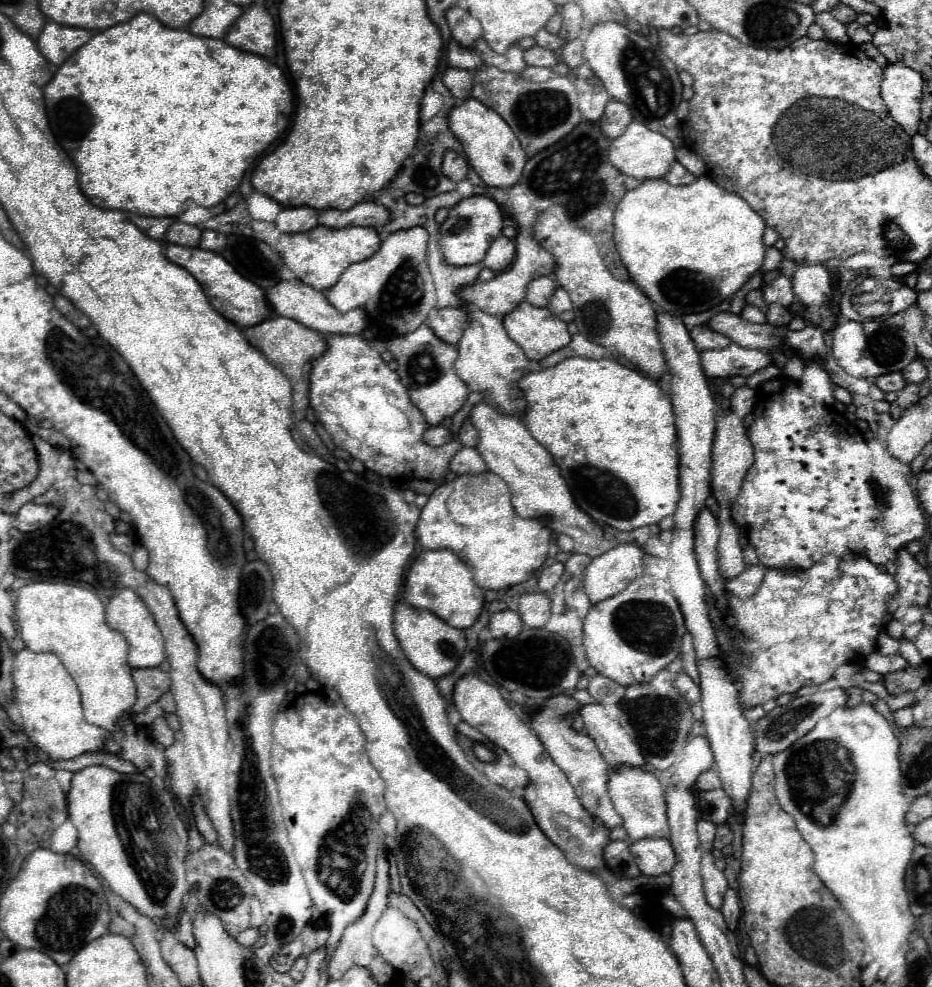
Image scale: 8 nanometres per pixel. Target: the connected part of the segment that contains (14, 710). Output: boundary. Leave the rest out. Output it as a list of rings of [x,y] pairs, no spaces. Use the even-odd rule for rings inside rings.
[[[25,648],[13,656],[11,676],[14,683],[13,702],[7,713],[11,721],[51,760],[73,760],[81,754],[103,752],[107,742],[113,740],[109,730],[85,722],[77,686],[55,654],[35,654]]]

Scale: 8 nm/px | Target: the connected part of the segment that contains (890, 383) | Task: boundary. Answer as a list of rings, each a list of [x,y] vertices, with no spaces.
[[[891,372],[891,374],[883,374],[883,376],[877,376],[873,380],[873,384],[877,388],[881,388],[883,392],[899,392],[905,388],[905,380],[899,372]]]

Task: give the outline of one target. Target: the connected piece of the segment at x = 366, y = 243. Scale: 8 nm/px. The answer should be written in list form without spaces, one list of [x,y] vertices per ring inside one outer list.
[[[317,226],[303,234],[281,234],[275,244],[285,266],[291,268],[303,284],[309,284],[315,290],[331,288],[339,280],[339,274],[347,270],[347,266],[371,258],[379,250],[379,246],[381,246],[381,238],[377,230],[363,228],[363,226],[347,226],[339,230]]]

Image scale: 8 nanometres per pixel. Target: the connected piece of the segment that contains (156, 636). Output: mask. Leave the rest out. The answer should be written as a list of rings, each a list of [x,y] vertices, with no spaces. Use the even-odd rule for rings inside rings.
[[[123,588],[119,594],[115,594],[109,600],[109,604],[107,604],[107,624],[127,638],[127,644],[129,644],[127,664],[131,668],[155,668],[165,660],[163,636],[159,634],[159,628],[155,626],[151,612],[143,604],[143,600],[135,594],[135,590]]]

